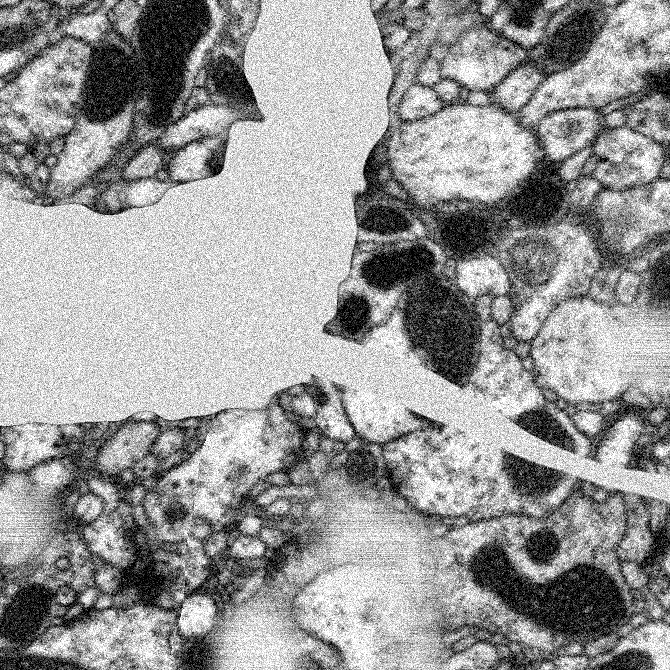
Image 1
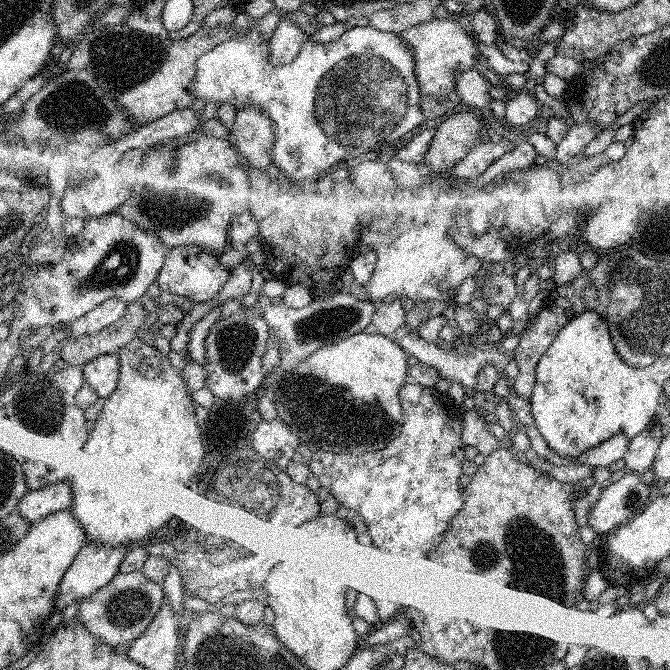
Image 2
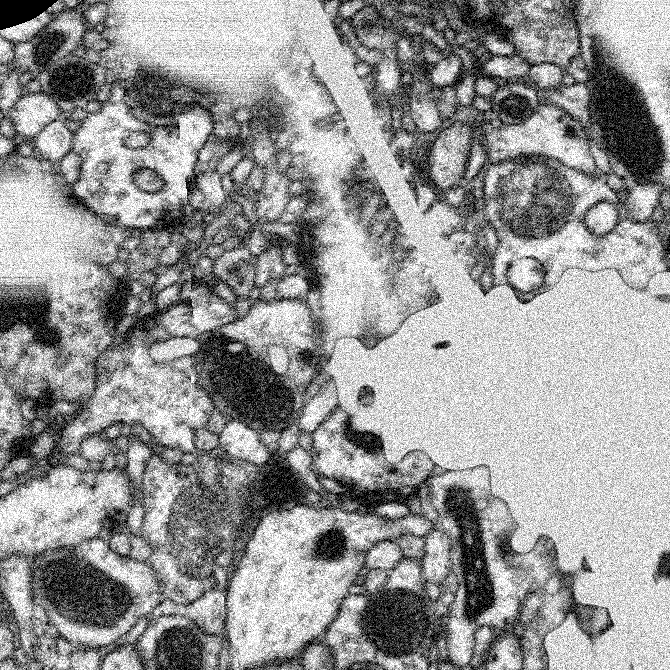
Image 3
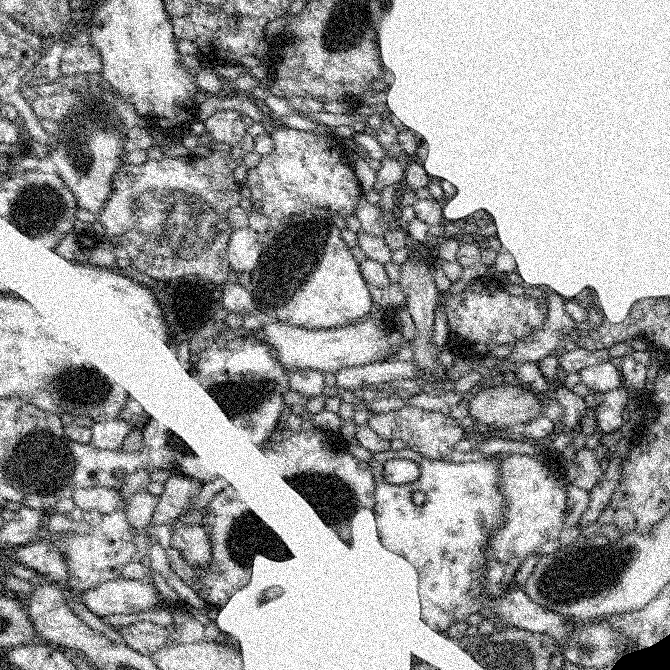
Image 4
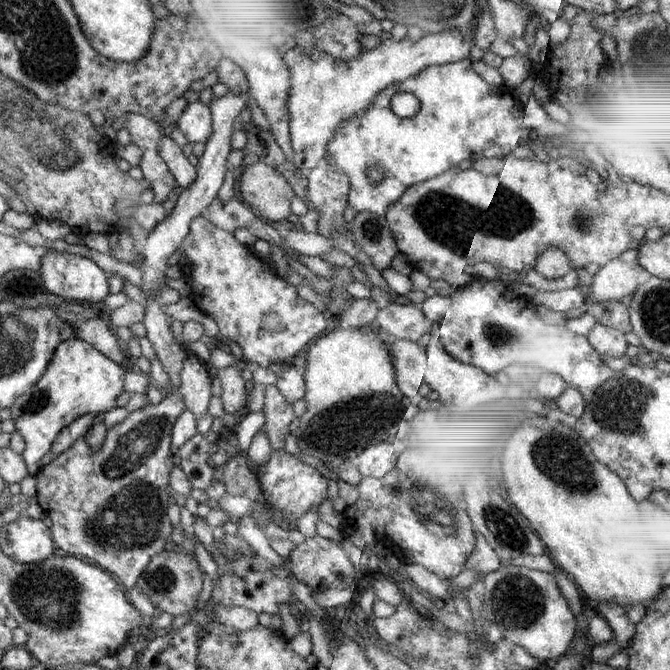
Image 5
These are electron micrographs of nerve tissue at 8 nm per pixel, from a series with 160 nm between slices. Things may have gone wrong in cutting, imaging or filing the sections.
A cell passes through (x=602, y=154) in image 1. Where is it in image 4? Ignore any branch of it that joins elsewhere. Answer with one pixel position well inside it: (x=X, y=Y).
(x=25, y=214)

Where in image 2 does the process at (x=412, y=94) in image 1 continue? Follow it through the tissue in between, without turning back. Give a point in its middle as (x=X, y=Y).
(x=101, y=374)

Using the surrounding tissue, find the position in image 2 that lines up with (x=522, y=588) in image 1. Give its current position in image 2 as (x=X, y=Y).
(x=530, y=549)

